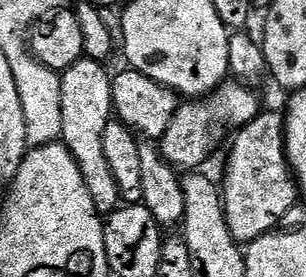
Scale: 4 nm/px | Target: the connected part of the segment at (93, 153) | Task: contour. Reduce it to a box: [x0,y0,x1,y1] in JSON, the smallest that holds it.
[60,57,121,217]

